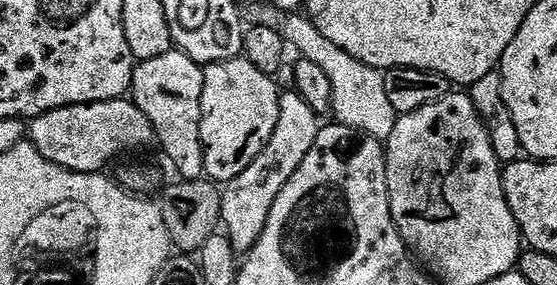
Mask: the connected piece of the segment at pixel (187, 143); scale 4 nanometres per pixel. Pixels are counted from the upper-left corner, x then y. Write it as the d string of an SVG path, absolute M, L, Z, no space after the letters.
M171 50L159 57L140 60L133 69L131 99L147 115L156 135L156 146L161 146L169 163L178 171L182 180L199 179L205 175L203 161L203 141L201 140L201 102L203 101L203 81L205 73L202 64L196 63L182 51Z

